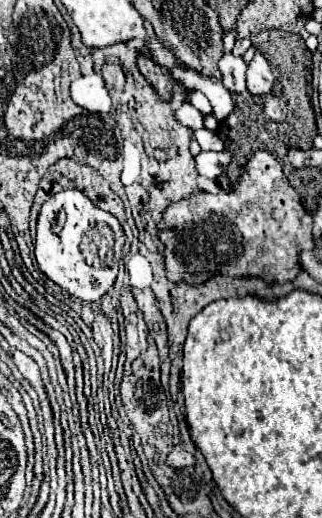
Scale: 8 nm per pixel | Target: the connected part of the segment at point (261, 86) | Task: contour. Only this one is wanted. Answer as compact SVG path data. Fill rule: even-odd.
M255 52L253 60L249 62L247 68L247 90L253 96L265 96L271 92L275 82L275 76L271 72L269 62L265 60L265 56L261 52Z

